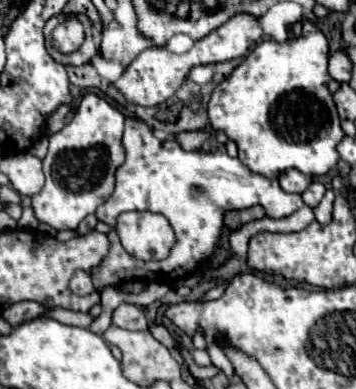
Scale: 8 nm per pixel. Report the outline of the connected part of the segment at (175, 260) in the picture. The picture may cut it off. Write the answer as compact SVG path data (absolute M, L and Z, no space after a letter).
M125 118L123 140L125 162L117 168L115 192L97 208L97 220L107 222L111 228L117 222L121 212L129 210L149 210L167 216L171 222L177 242L169 258L159 262L141 262L133 260L117 240L117 232L111 230L109 242L111 248L107 256L89 270L93 286L101 292L105 286L117 286L121 282L175 282L193 274L199 264L209 258L221 240L221 216L231 210L245 210L255 204L265 208L269 218L285 218L303 206L299 194L287 194L281 190L277 180L265 178L251 172L239 158L231 158L225 146L219 146L211 152L203 150L183 150L177 140L159 140L149 124L137 118Z

